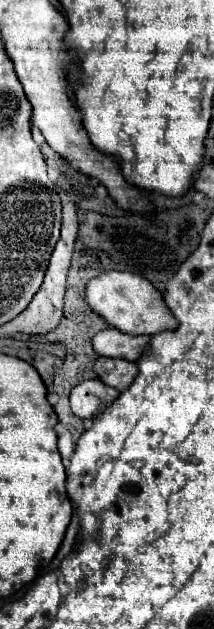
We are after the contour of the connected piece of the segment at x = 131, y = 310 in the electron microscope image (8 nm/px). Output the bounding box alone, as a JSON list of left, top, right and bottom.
[86,272,178,336]

